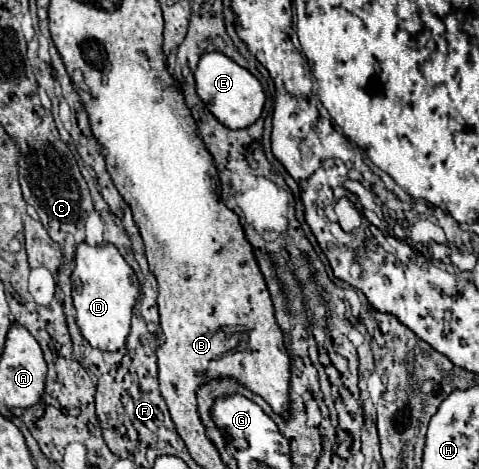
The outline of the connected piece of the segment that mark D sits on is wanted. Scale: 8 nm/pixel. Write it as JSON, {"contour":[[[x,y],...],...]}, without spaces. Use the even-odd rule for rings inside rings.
{"contour":[[[81,242],[75,252],[75,270],[71,274],[73,282],[73,306],[75,320],[83,338],[99,350],[117,350],[125,344],[129,334],[129,324],[133,316],[133,306],[139,298],[139,280],[133,268],[123,260],[113,244],[89,246]]]}

